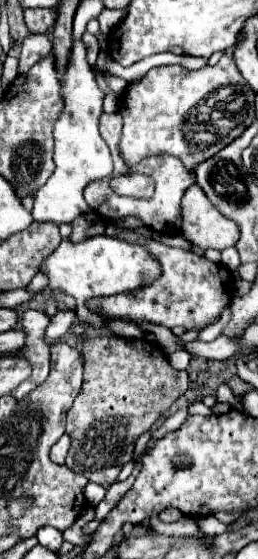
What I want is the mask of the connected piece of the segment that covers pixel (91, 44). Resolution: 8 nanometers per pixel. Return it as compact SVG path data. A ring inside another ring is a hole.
M86 32L84 38L82 38L82 42L84 42L86 50L88 50L88 62L90 62L90 66L94 66L96 58L98 58L98 40L96 40L96 36L92 36L92 34Z

